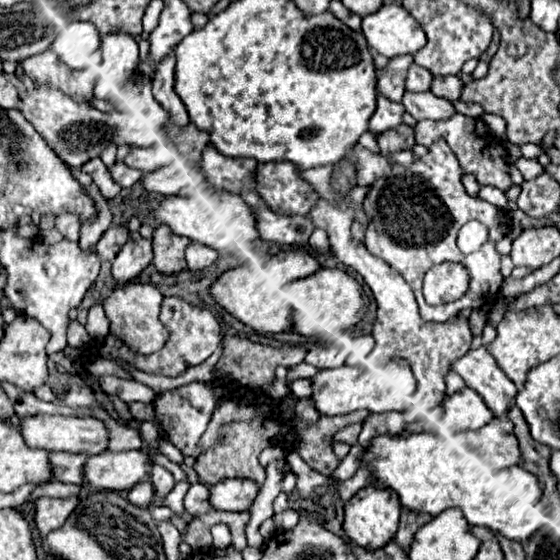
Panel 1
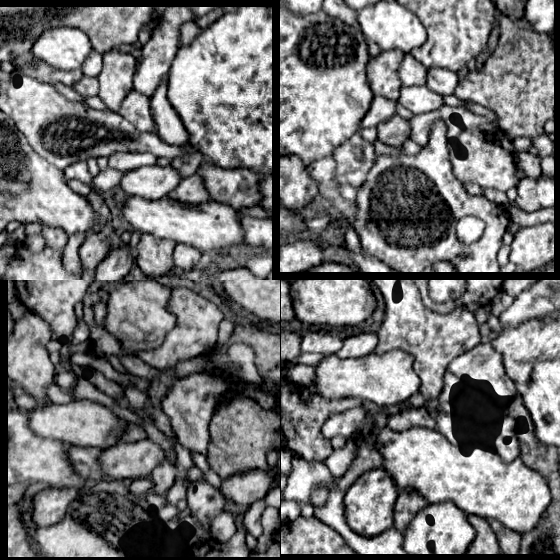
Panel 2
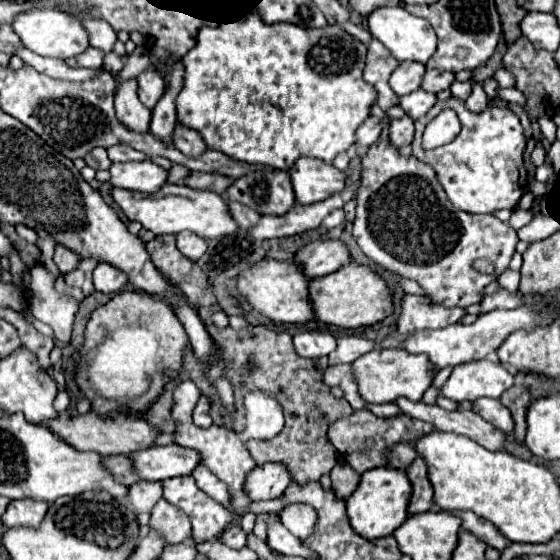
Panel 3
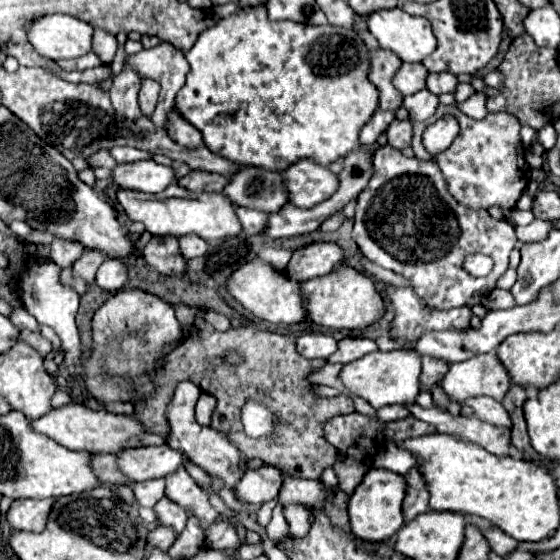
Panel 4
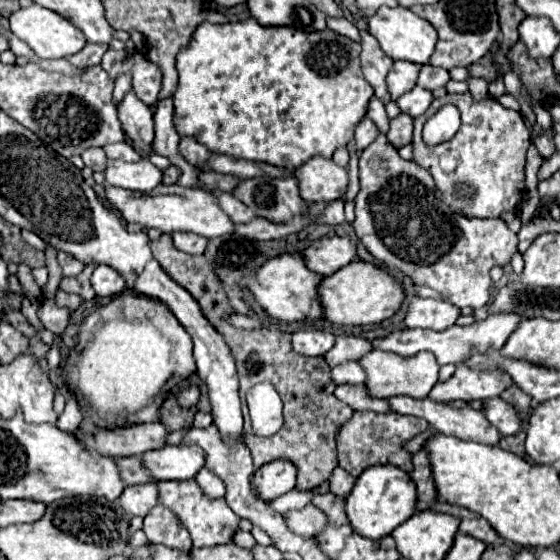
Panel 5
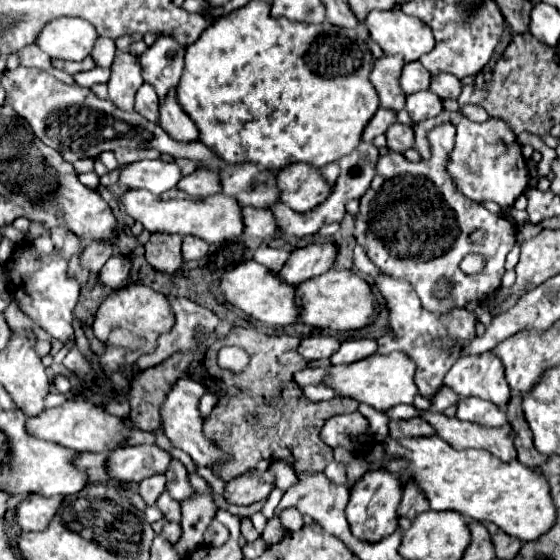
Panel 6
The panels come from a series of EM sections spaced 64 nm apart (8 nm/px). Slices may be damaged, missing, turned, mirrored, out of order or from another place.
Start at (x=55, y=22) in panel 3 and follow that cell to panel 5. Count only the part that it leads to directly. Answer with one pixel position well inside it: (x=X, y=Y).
(x=50, y=36)

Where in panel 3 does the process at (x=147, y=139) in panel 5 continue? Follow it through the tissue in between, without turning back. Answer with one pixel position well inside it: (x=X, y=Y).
(x=129, y=110)

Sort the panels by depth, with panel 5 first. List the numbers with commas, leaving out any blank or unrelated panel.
5, 3, 4, 6, 2, 1

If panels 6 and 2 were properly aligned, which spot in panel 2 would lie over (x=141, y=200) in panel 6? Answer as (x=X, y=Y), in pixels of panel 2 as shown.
(x=132, y=206)

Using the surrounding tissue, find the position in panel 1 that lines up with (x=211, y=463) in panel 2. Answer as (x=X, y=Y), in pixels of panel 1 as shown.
(x=208, y=471)

